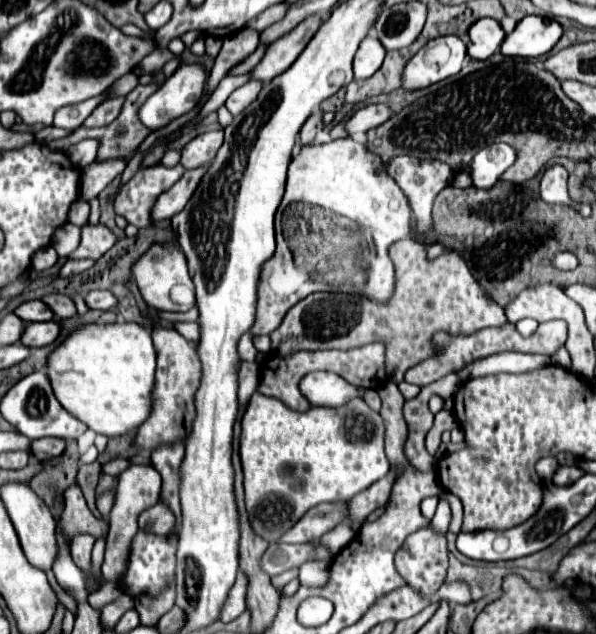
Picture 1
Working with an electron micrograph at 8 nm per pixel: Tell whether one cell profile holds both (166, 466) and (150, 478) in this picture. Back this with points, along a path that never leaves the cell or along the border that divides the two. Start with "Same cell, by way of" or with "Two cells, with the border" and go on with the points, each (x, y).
Two cells, with the border (151, 464), (162, 476), (160, 500)

